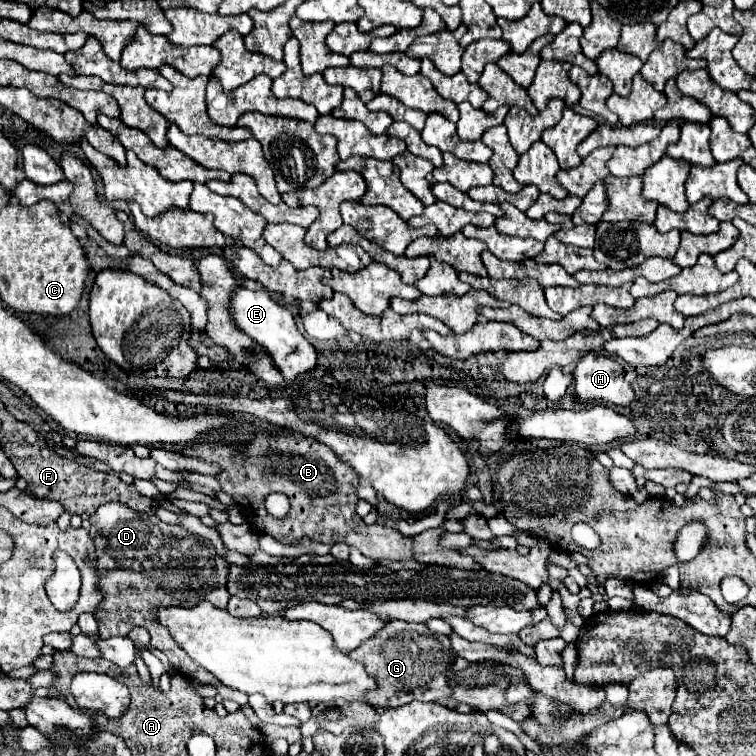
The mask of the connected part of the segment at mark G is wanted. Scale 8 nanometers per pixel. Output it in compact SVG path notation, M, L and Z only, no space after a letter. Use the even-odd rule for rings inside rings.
M392 620L388 622L374 638L368 638L358 650L350 652L350 658L362 662L368 674L374 674L378 686L366 690L366 702L370 706L392 708L404 706L412 700L422 702L446 702L450 686L446 674L456 658L456 652L450 646L448 636L430 632L424 624Z

